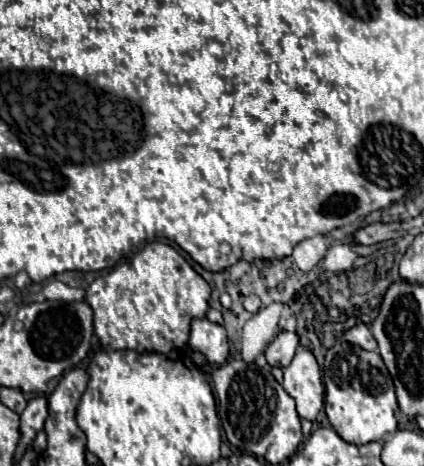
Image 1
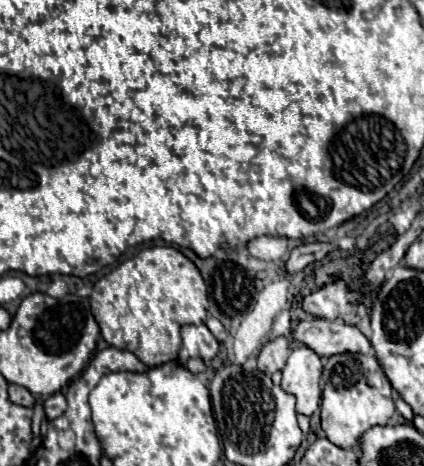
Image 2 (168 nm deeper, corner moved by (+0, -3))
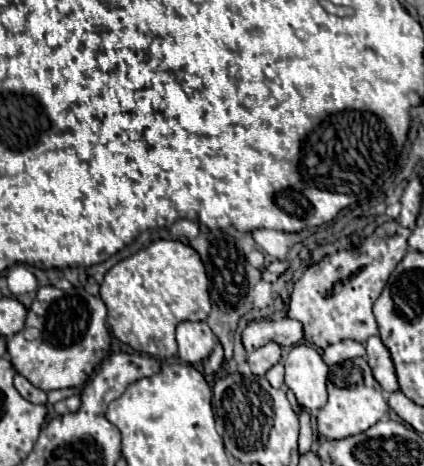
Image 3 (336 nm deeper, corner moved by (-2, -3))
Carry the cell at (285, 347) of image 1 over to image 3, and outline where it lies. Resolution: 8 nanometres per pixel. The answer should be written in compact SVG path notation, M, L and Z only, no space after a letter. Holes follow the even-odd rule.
M270 342L270 344L264 344L260 346L258 350L250 352L248 354L248 364L250 364L250 370L252 374L256 376L264 376L274 364L280 362L280 346Z

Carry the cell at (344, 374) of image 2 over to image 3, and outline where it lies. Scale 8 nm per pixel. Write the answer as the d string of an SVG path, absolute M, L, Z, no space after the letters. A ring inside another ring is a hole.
M354 358L342 364L330 366L328 402L318 412L318 432L324 438L340 440L340 438L360 434L370 426L374 426L384 414L388 414L388 404L382 394L382 386L374 380L370 366L364 358Z

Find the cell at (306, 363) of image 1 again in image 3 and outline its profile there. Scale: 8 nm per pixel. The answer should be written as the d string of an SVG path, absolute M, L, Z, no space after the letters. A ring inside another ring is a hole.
M296 344L284 360L286 386L296 394L302 408L316 412L326 404L328 366L318 348L312 344Z

